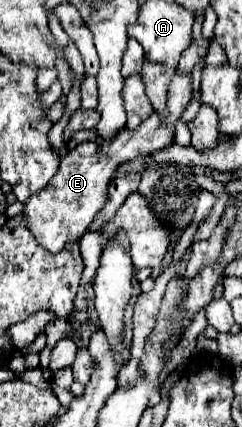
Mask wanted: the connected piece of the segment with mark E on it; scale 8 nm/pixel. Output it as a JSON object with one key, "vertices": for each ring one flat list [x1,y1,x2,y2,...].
{"vertices":[[175,72,169,94,167,94,167,114,165,118,153,112,143,124,139,124,135,130,123,130,115,140,95,140,95,142,83,142,75,150,67,152,61,158,59,172,51,178,51,182,39,190,35,196,31,196,23,208,21,214,25,214,25,224,29,232,35,236,35,240,41,240,41,246,49,252,61,252,67,242,77,242,79,236,83,236,99,212,103,208,103,200,107,200,107,186,111,182,113,172,119,164,135,160,137,156,163,150,169,144,175,142,175,124,185,112,187,104,191,102,193,86,191,86,191,74]]}

